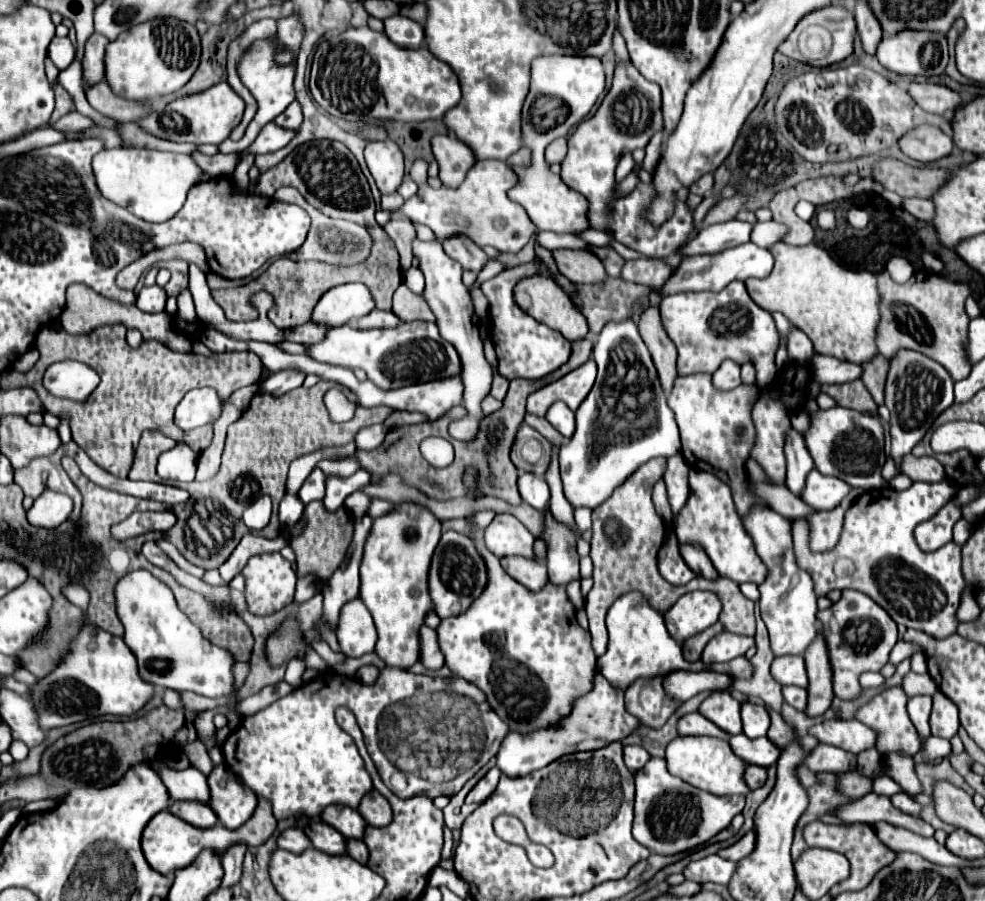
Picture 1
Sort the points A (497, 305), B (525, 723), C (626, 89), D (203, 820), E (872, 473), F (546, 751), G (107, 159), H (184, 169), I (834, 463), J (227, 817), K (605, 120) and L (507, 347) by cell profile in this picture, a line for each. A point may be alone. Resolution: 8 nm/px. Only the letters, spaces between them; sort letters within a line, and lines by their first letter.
A L
B
C K
D
E I
F
G H
J

